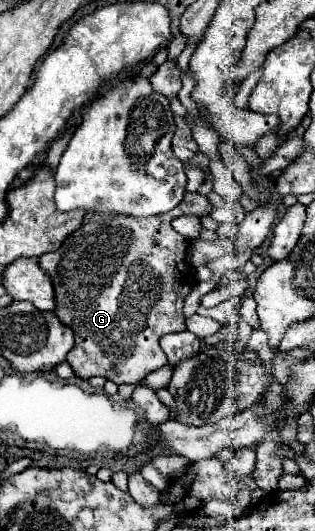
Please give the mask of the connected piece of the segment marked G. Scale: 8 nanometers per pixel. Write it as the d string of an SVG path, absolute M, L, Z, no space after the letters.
M184 194L184 200L172 212L148 218L92 214L56 252L38 258L38 266L52 278L56 290L54 314L64 320L76 336L76 344L68 352L68 364L74 368L76 376L84 380L90 376L104 376L116 384L140 384L150 372L166 364L166 354L158 344L160 334L182 332L186 328L182 306L184 298L196 286L196 270L194 266L190 270L186 258L190 242L180 238L172 228L172 220L184 214L208 216L210 212L212 204L206 196Z

